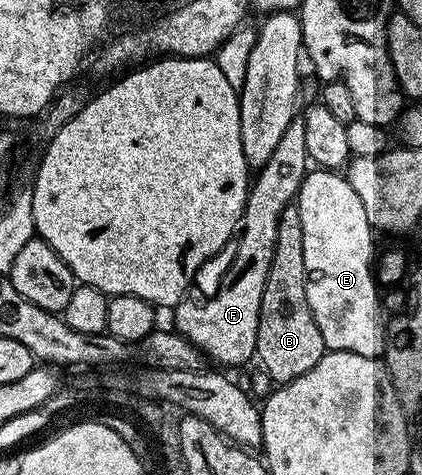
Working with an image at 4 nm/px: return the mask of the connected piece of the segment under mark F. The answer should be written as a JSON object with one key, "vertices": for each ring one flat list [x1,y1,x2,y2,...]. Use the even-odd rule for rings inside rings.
{"vertices":[[285,139,278,143,278,147,274,147,274,155,270,155,265,165,259,166,257,173,260,174,257,177,255,174,251,182,248,198,240,216,238,240,235,242,236,254,233,255,232,262,229,263,228,270,225,271,224,278,216,289,216,294,206,298,205,301,185,299,175,306,175,332,188,337,190,343,194,343,194,347,198,347,209,362,217,361,220,365,244,365,256,356,262,291,266,287,266,275,270,275,270,263,274,259,274,243,278,243,278,219,282,219,282,211,286,211,286,207,297,200,300,185,306,176,305,158,301,156,298,149,296,154,296,149,290,142,291,140]]}

